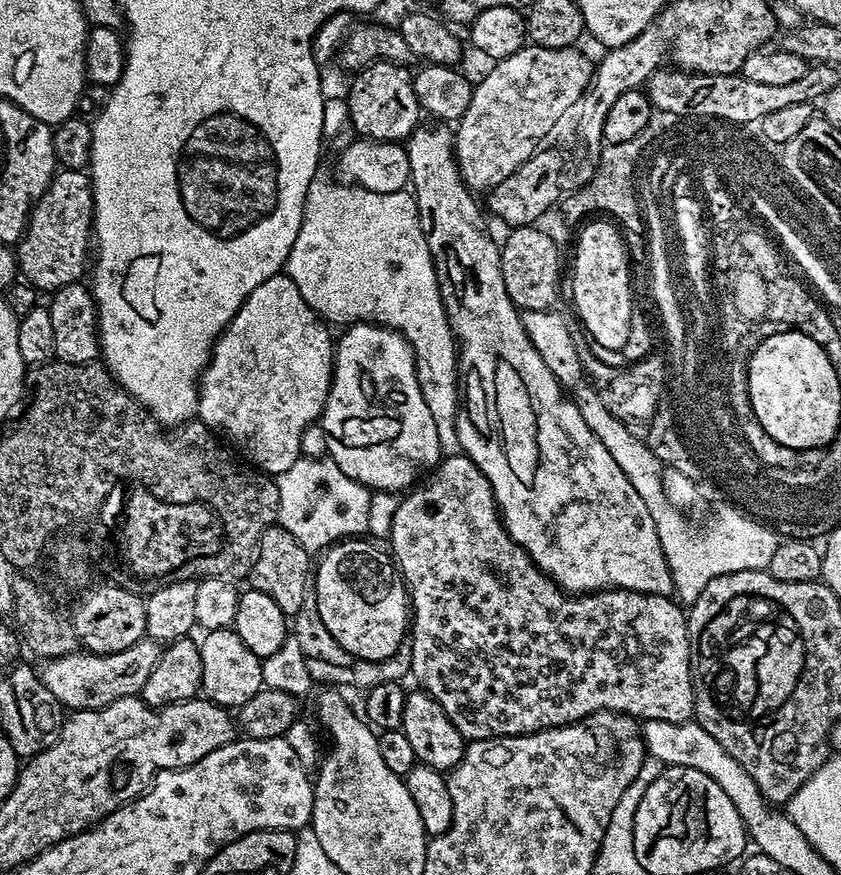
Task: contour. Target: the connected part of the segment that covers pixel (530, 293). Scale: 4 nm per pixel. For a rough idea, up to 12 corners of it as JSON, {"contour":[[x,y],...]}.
{"contour":[[540,226],[500,244],[506,294],[546,312],[560,296],[560,248]]}

